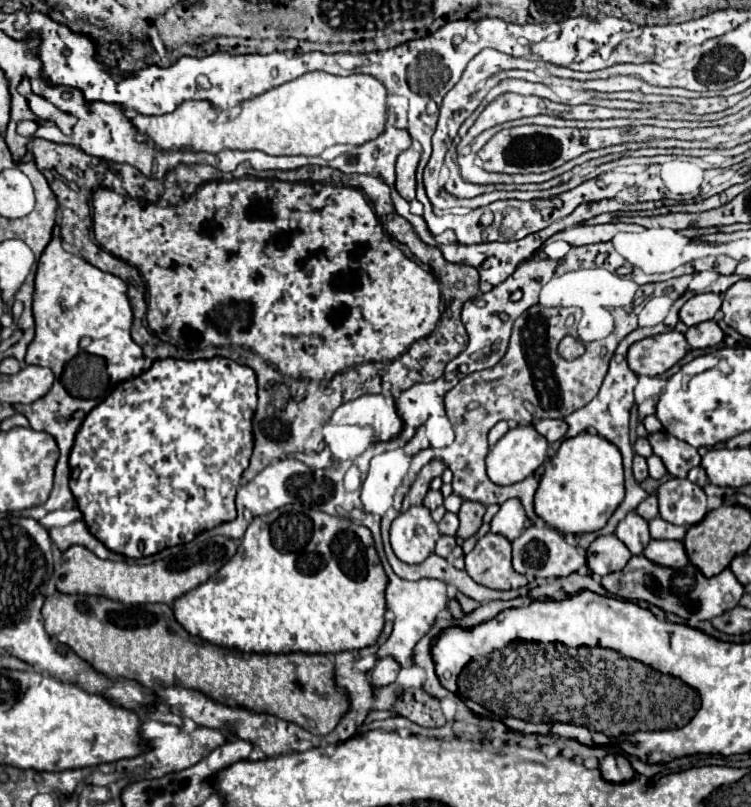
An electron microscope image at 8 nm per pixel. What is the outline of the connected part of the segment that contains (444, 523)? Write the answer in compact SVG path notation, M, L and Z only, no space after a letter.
M447 512L447 514L443 516L443 520L439 522L439 532L441 532L441 534L449 534L449 536L455 536L457 528L459 528L459 520L457 520L457 514L451 514L451 512Z

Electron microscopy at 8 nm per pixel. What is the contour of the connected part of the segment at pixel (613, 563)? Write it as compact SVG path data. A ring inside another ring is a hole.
M599 536L587 550L587 566L597 576L607 576L625 568L631 552L617 536Z

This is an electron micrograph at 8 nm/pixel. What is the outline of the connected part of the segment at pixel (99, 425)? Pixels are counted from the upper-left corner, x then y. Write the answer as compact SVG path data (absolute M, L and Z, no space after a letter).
M165 358L157 360L149 370L139 374L137 378L125 380L119 384L107 400L103 400L99 406L95 406L87 418L81 424L81 430L75 436L75 444L69 456L71 466L71 492L77 500L79 510L83 512L83 518L91 530L91 534L101 540L109 550L119 552L127 558L143 558L151 556L155 552L161 552L163 548L171 548L177 544L191 542L197 534L211 530L219 524L235 520L235 492L239 488L239 480L243 470L249 466L249 458L255 446L253 436L253 416L257 410L257 376L249 366L241 366L227 358L211 358L211 360L175 360Z

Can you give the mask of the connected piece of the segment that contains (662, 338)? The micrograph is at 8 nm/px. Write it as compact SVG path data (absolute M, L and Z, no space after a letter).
M671 330L635 342L629 348L627 360L629 360L629 368L635 374L659 376L667 372L671 366L675 366L687 354L687 350L689 346L685 336L677 330Z

